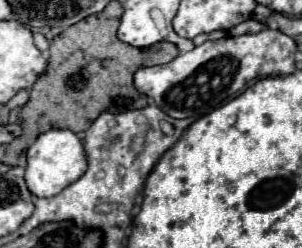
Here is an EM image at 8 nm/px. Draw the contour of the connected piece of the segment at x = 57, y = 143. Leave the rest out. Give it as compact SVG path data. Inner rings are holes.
M50 129L42 133L36 143L28 149L26 185L34 197L54 197L66 185L74 183L86 171L86 157L82 153L82 141L68 129Z

